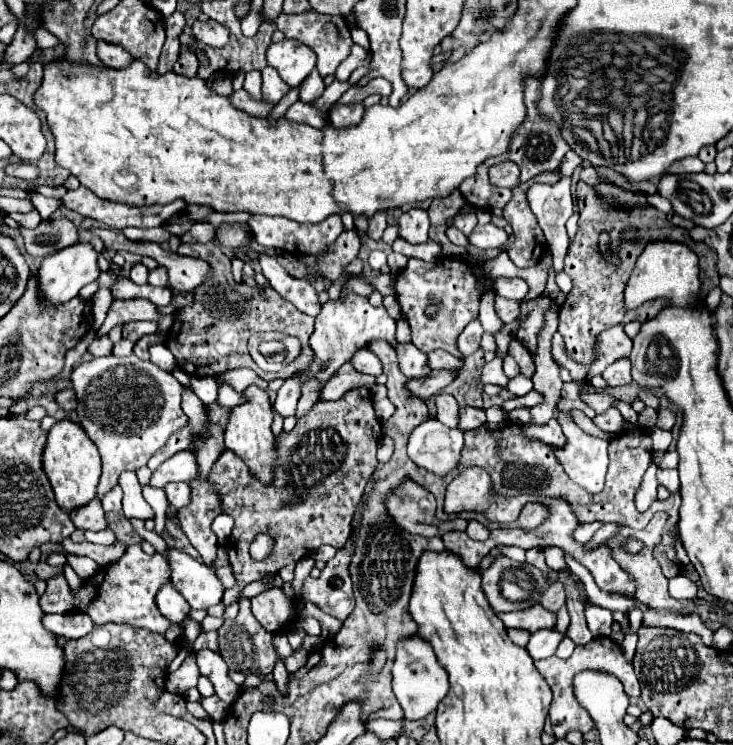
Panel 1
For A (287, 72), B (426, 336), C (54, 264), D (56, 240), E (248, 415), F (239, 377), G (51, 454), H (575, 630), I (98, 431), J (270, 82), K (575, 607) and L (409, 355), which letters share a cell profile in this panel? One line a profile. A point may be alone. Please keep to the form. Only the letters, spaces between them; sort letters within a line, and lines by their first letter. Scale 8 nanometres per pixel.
A
B
C
D
E
F
G
H K
I
J
L

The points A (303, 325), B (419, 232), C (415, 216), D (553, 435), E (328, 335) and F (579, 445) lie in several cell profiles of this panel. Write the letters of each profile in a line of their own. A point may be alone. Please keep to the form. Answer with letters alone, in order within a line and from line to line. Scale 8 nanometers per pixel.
A
B C
D
E
F

